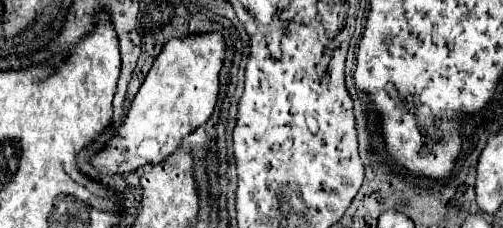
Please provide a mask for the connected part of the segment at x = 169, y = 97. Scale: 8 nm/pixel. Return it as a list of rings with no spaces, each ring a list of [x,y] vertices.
[[[202,33],[170,39],[156,57],[140,91],[136,93],[124,123],[92,163],[108,175],[136,171],[148,163],[162,163],[170,157],[184,137],[204,125],[220,93],[220,71],[226,57],[226,41],[220,33]]]

